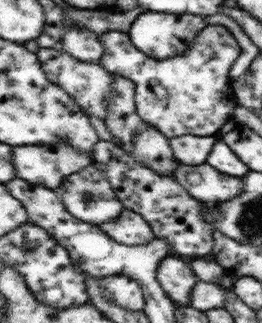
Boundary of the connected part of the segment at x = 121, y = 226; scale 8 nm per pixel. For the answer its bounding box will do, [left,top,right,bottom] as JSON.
[97,209,156,245]

